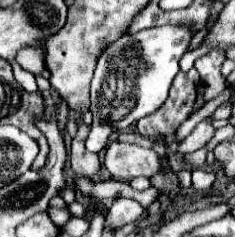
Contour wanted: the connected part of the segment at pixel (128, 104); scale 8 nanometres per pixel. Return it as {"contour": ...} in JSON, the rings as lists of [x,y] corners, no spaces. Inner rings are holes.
{"contour":[[[165,24],[157,28],[139,30],[135,34],[123,34],[101,52],[101,56],[97,58],[93,80],[91,80],[93,124],[87,136],[89,152],[103,150],[109,144],[109,136],[115,130],[115,126],[131,126],[139,118],[155,112],[167,100],[171,82],[179,72],[179,58],[185,54],[193,36],[195,32],[185,24]],[[127,66],[133,66],[137,70],[137,80],[131,90],[131,96],[127,86],[115,86],[115,88],[109,86],[109,72],[123,70]]]}

